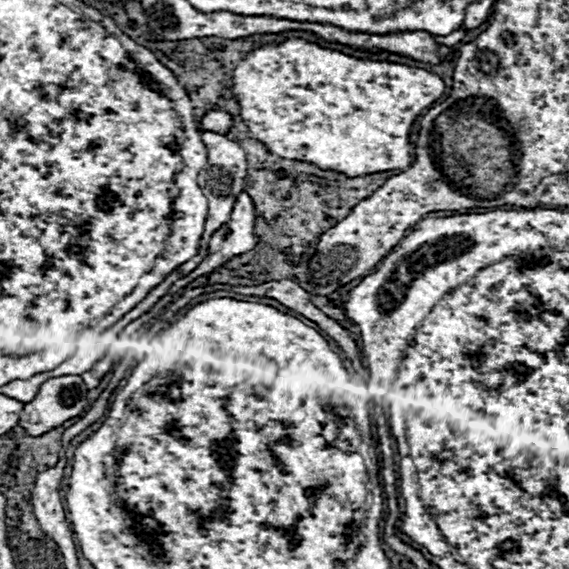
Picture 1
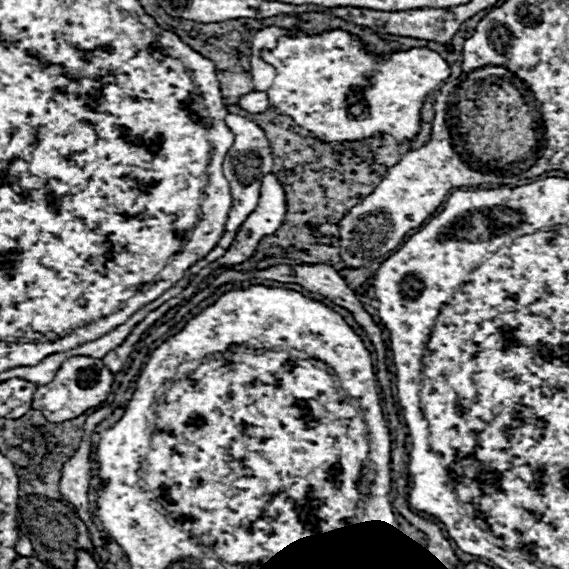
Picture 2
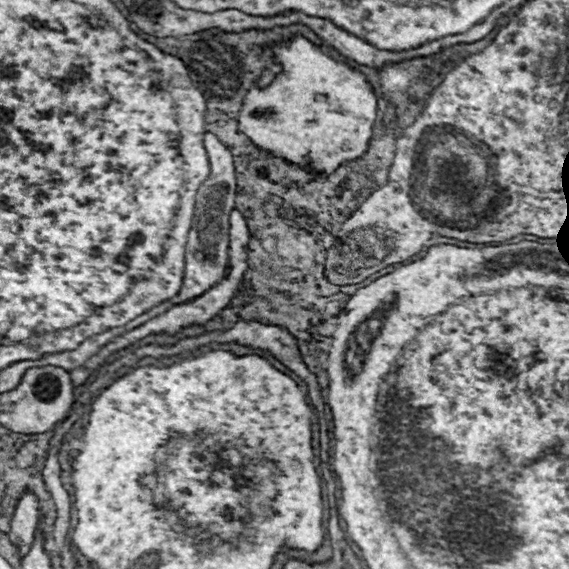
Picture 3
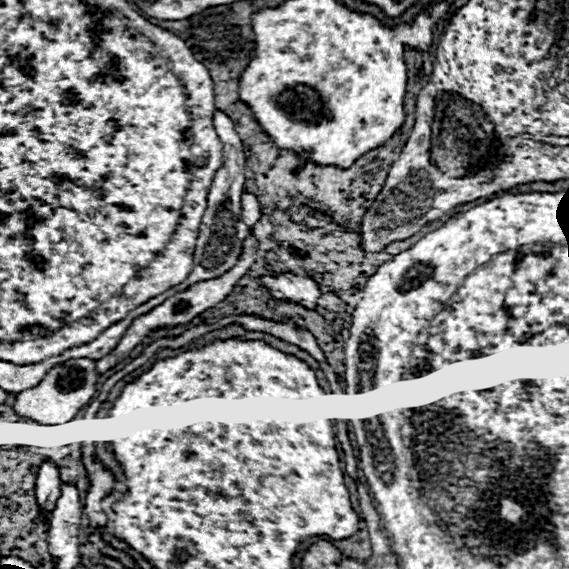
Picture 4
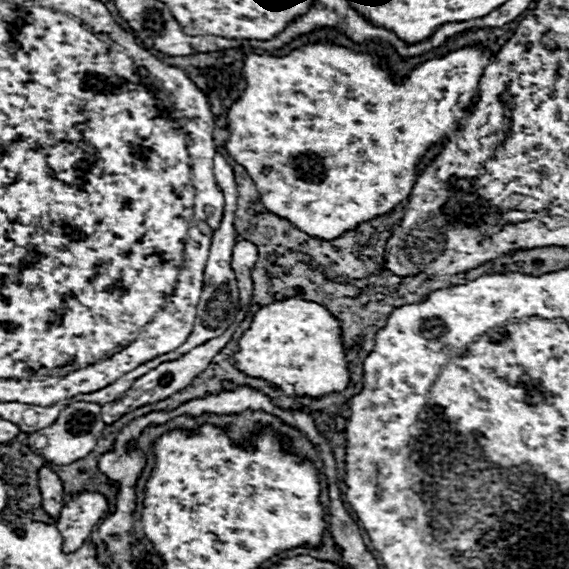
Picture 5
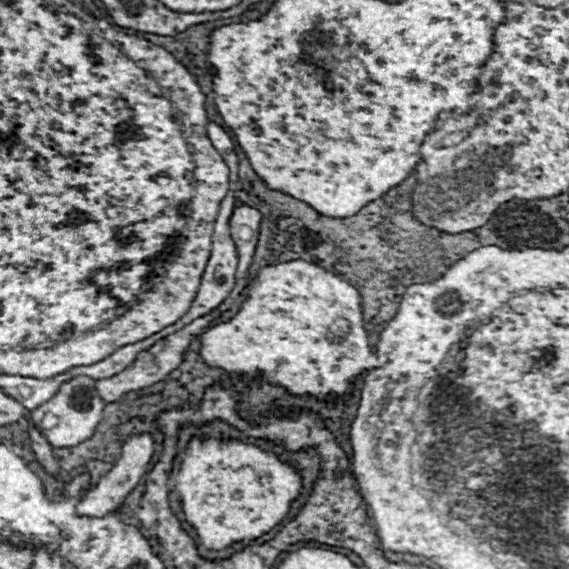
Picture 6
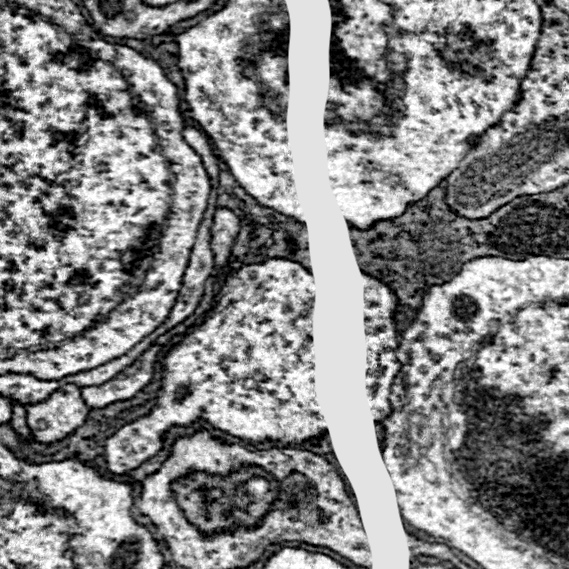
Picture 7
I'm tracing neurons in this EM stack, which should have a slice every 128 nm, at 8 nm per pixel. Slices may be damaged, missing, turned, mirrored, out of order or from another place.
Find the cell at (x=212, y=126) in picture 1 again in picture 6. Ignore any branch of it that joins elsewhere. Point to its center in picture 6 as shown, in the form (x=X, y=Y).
(x=390, y=68)

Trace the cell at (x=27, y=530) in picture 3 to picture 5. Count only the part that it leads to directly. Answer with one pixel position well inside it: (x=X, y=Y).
(x=53, y=490)

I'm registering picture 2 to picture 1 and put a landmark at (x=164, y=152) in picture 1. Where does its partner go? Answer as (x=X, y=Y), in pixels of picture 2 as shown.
(x=187, y=132)

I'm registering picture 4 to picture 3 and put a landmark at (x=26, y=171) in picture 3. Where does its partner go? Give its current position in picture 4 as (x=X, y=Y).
(x=38, y=154)

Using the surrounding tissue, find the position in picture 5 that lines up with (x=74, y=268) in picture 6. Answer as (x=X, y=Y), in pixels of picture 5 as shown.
(x=74, y=294)

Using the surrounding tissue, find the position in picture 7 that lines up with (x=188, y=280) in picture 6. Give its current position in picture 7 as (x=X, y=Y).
(x=168, y=287)

